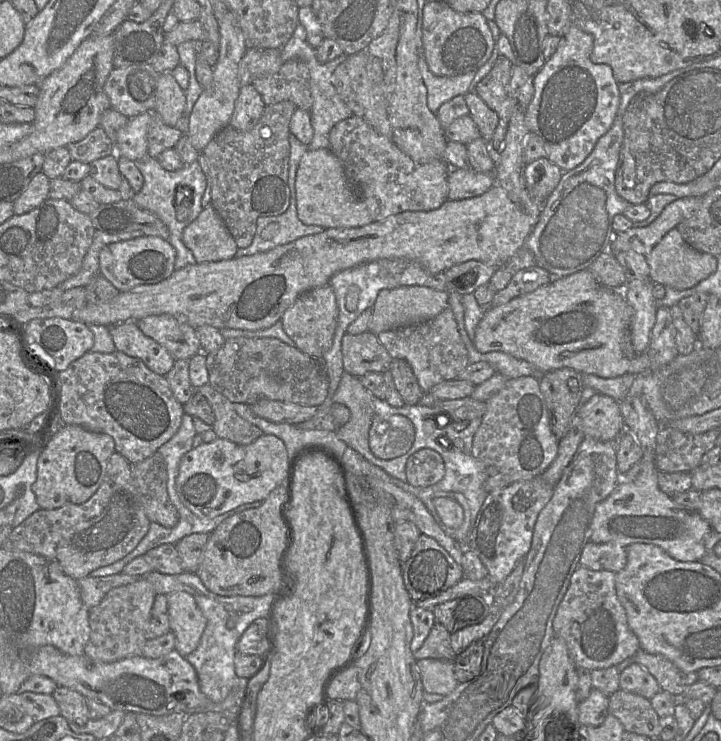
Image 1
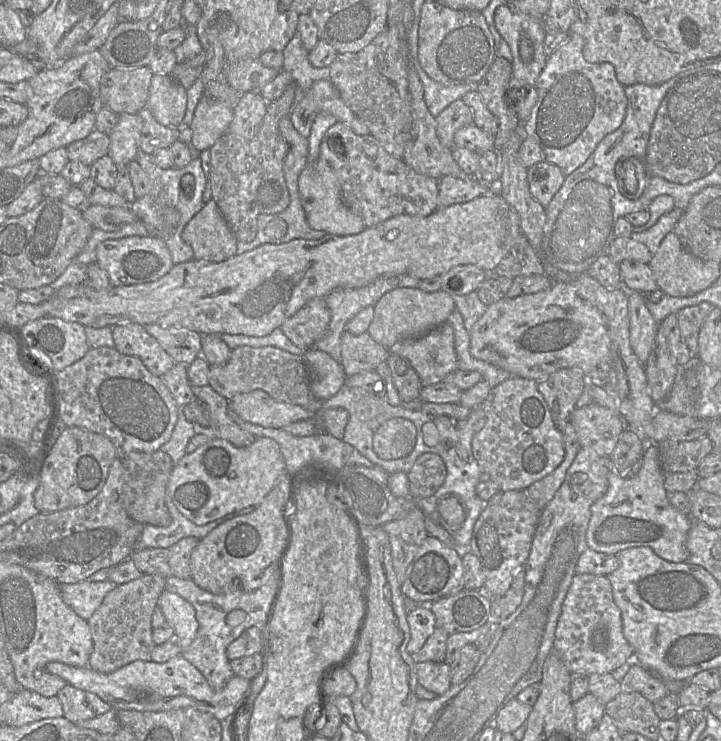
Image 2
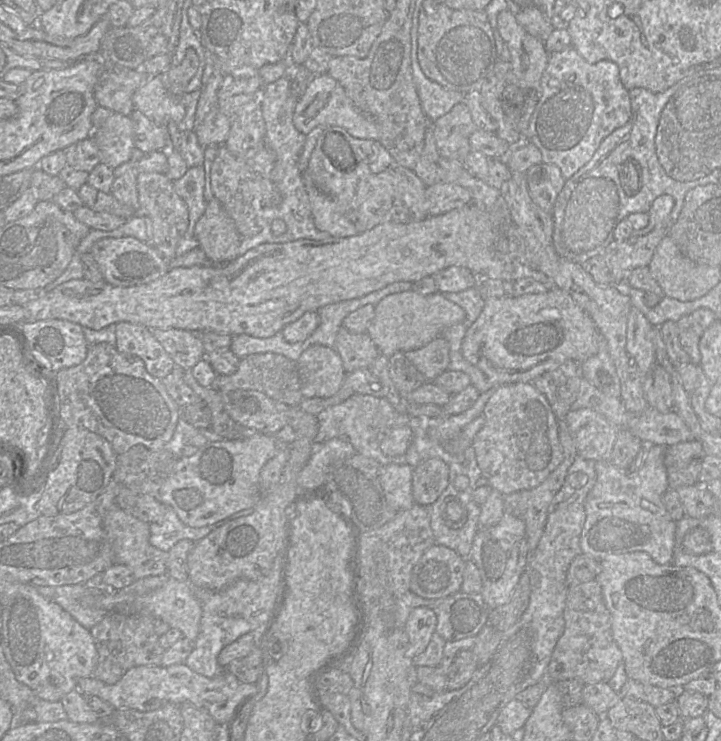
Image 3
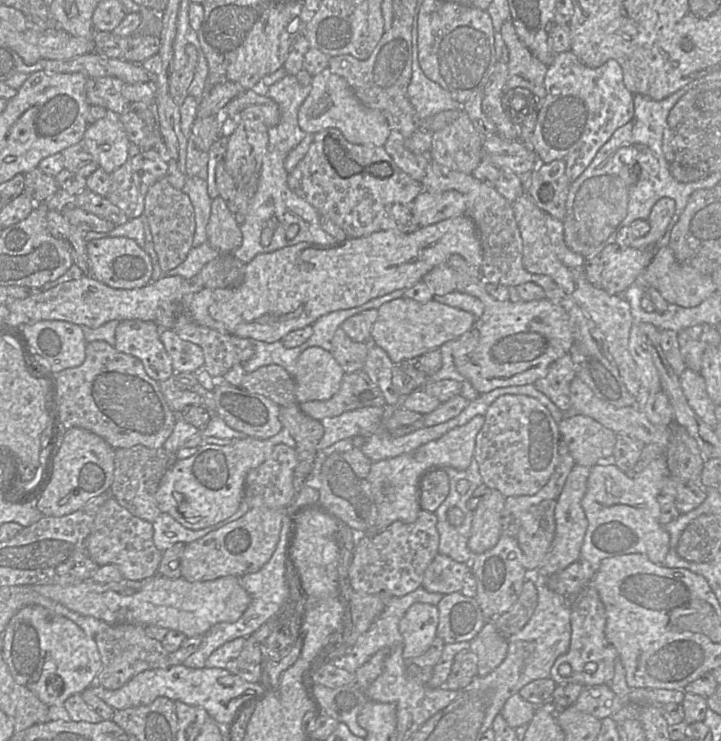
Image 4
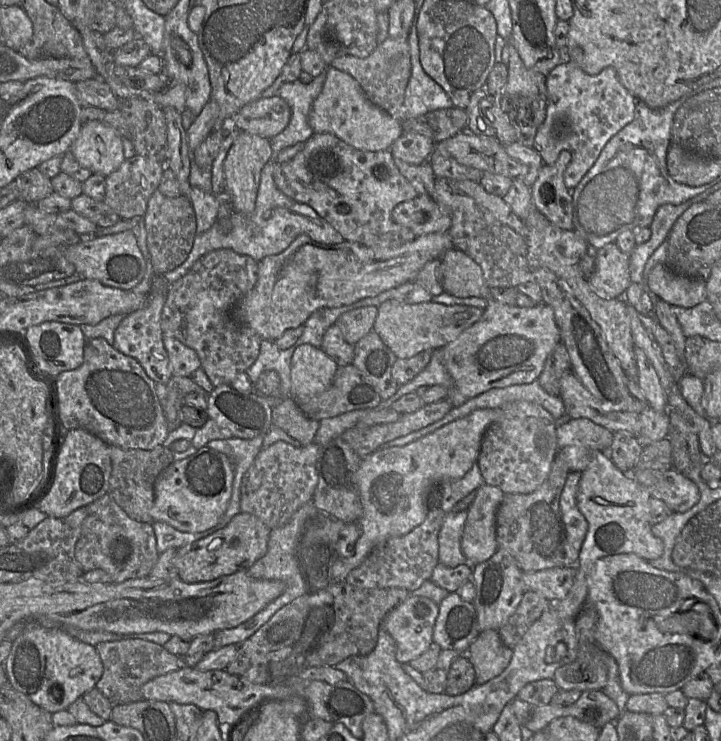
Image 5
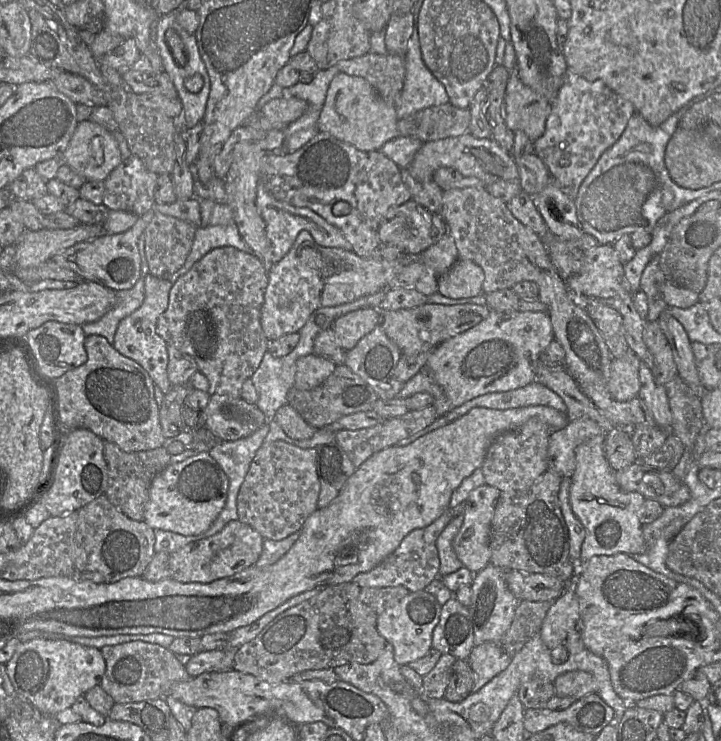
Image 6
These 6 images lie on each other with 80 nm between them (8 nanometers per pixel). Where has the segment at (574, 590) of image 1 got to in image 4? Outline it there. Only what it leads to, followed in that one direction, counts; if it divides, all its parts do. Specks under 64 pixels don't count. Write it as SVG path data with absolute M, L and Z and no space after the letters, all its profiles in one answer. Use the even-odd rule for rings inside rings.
M592 584L583 587L570 598L571 641L568 651L559 656L553 664L550 678L557 685L577 683L582 686L606 684L614 676L616 648L605 635L606 611L600 596Z

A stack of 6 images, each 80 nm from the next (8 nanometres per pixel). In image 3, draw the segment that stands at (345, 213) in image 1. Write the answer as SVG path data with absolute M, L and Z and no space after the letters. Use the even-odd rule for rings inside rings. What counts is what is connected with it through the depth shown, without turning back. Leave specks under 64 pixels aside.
M305 181L315 227L334 237L351 237L359 234L354 224L337 209L335 201L311 182Z

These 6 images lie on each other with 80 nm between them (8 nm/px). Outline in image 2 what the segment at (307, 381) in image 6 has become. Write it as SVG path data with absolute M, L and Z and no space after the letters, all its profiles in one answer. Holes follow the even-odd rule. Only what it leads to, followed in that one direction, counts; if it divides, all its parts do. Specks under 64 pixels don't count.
M311 348L304 352L303 360L310 373L310 389L315 399L327 400L345 384L347 376L342 364L328 353Z

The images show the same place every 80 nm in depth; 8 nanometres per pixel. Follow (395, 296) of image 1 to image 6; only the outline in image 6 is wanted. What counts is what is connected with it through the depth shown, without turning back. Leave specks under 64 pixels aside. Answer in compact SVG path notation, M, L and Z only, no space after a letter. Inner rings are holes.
M425 303L414 308L381 312L380 325L402 354L414 354L435 348L447 339L476 326L490 311L486 305Z

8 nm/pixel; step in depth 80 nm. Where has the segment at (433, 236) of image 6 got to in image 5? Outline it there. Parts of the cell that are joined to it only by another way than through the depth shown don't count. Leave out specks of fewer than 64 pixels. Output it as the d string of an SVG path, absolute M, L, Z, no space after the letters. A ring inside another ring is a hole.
M417 195L397 204L391 218L395 223L409 228L415 236L447 232L451 226L450 215L443 213L438 203L427 195Z

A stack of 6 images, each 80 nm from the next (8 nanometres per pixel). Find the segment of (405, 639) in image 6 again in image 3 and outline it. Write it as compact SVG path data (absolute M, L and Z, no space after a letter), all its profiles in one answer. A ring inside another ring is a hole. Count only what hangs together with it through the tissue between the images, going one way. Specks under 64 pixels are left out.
M417 607L411 611L404 630L409 637L406 656L413 659L423 653L436 632L437 617L435 612L427 607Z

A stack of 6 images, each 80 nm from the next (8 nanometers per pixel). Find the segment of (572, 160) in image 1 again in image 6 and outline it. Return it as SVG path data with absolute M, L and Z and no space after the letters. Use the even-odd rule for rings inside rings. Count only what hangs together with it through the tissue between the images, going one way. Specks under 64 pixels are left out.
M566 71L563 84L551 101L545 131L534 141L535 153L564 194L575 199L583 180L601 154L619 139L634 113L633 104L611 90L602 80L591 82L572 71ZM564 154L569 155L567 166L559 164Z

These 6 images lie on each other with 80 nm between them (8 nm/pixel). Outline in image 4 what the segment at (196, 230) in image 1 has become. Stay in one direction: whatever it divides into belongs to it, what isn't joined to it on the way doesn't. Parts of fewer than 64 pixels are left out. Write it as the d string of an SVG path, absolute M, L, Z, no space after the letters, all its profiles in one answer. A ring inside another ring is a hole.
M220 196L212 200L206 233L207 242L220 254L233 254L242 243L240 225Z

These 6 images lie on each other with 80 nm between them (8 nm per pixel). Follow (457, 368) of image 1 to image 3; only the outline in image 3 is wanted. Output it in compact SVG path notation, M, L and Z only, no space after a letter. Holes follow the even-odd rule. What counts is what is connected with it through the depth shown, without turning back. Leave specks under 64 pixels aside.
M441 334L425 346L404 352L404 355L420 371L427 382L447 370L449 358L449 343Z

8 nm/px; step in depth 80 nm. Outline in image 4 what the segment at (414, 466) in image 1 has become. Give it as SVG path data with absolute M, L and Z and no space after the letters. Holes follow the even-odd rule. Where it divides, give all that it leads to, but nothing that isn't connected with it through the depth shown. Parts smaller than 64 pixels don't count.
M433 468L420 480L419 502L423 510L435 512L449 493L449 477L445 469Z

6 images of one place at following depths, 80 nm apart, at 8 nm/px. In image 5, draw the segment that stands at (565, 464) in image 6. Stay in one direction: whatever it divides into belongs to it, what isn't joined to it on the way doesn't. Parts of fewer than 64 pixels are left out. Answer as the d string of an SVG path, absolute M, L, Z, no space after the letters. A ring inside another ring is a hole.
M587 418L558 421L557 457L560 457L570 472L586 469L591 453L607 453L613 441L613 433Z

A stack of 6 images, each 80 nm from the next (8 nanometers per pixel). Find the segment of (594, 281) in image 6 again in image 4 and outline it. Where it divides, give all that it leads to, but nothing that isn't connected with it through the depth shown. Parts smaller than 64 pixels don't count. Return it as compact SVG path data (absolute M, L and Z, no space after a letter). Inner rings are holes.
M612 243L600 253L603 263L600 287L610 295L621 295L636 282L652 261L657 247L638 249Z

